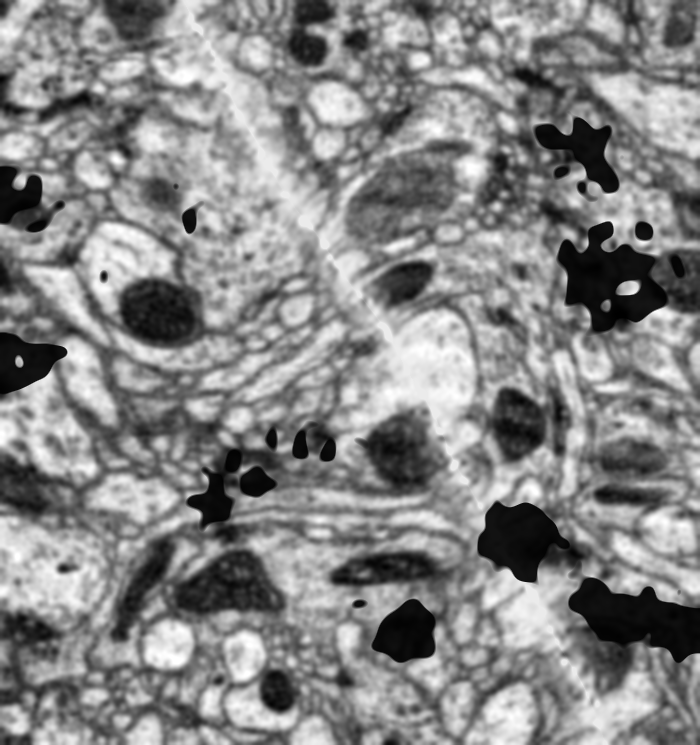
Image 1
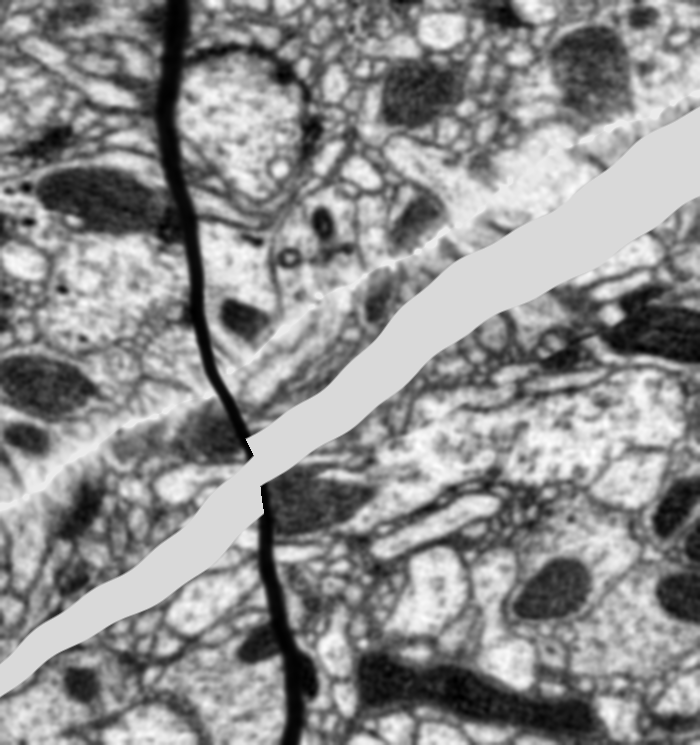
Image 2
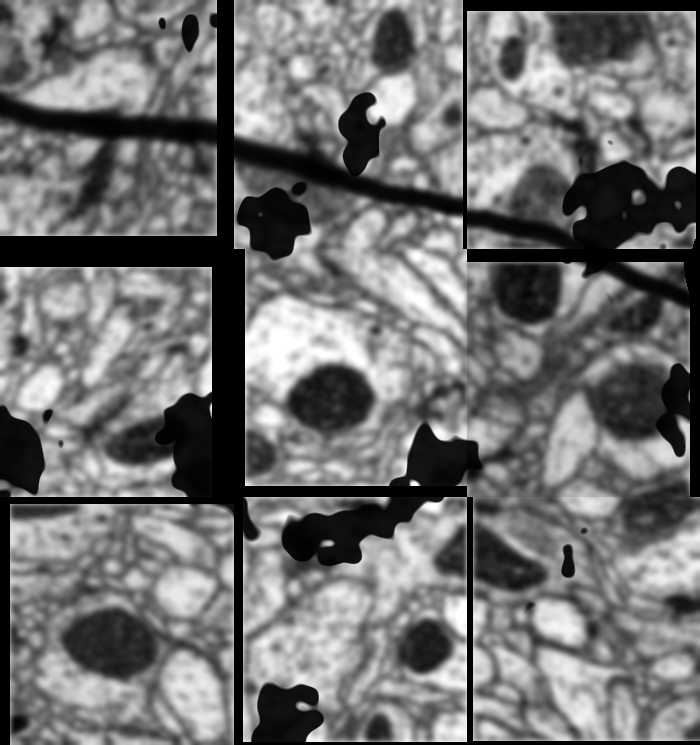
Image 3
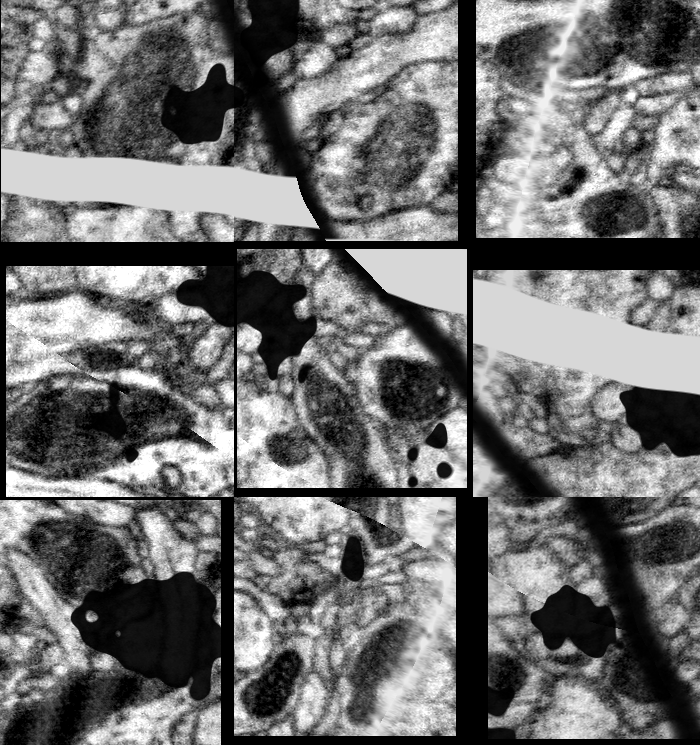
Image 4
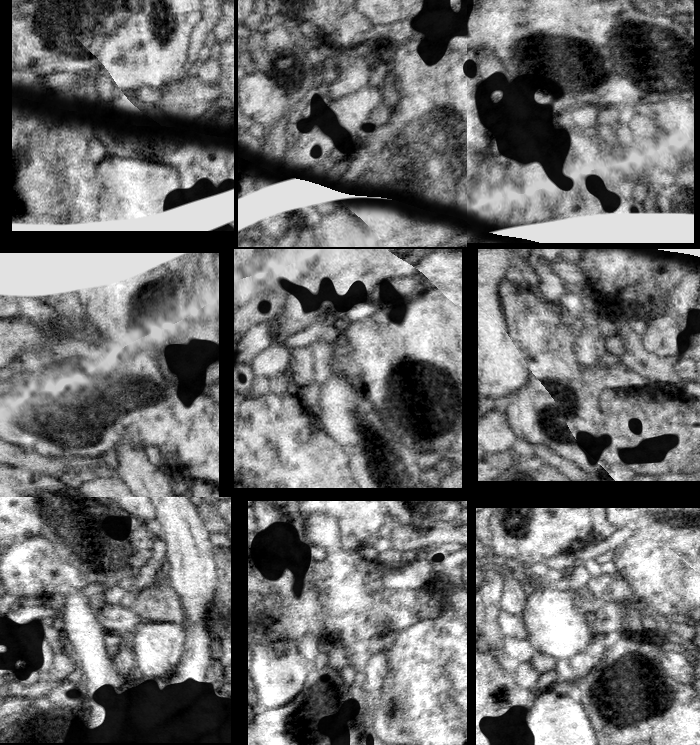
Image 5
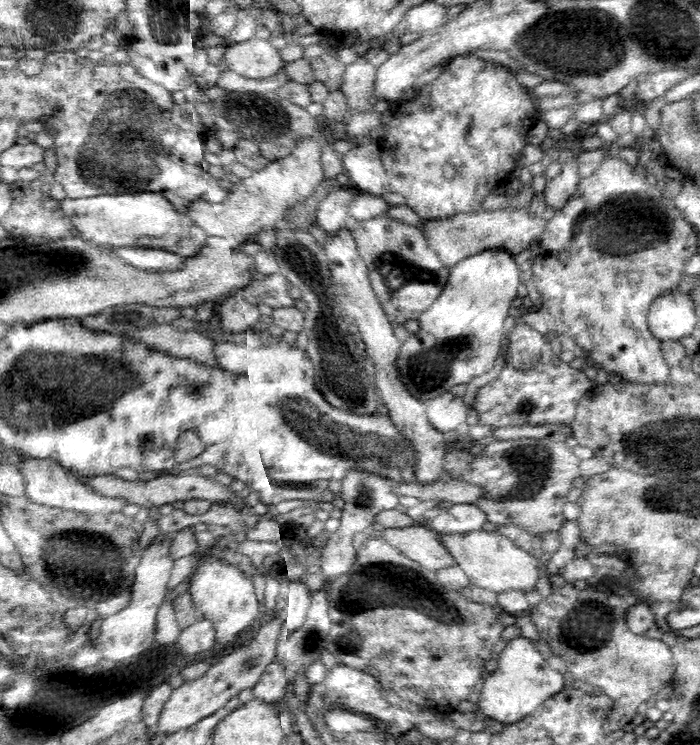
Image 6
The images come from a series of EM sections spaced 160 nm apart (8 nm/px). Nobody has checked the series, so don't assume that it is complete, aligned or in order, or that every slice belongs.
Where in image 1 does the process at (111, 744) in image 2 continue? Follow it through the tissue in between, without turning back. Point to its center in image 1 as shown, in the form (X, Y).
(507, 724)

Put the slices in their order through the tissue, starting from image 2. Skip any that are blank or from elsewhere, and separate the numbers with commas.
2, 6, 4, 5, 3, 1

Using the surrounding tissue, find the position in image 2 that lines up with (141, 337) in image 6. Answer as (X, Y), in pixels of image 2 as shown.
(553, 381)

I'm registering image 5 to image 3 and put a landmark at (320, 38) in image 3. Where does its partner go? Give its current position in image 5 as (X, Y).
(351, 38)

